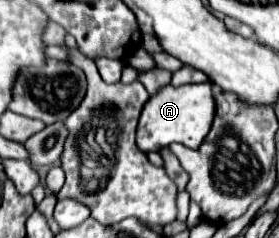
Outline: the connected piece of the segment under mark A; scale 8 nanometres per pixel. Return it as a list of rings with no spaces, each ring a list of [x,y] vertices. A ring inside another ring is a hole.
[[[209,83],[199,85],[165,85],[155,95],[149,97],[141,119],[137,127],[137,145],[141,151],[159,151],[161,147],[167,147],[171,143],[181,143],[185,147],[199,147],[203,137],[207,135],[207,129],[211,127],[211,117],[215,115],[215,101]]]

